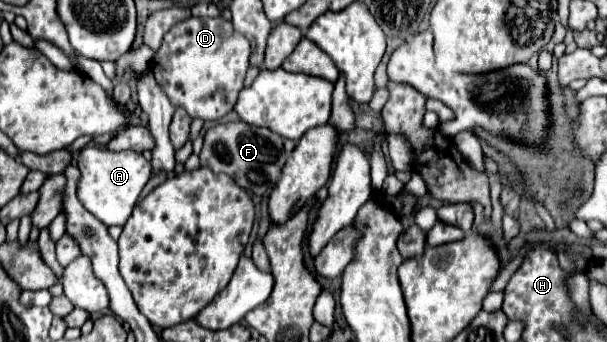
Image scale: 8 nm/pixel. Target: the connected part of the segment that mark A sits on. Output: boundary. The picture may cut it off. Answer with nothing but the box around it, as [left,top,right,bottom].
[78,146,152,226]

